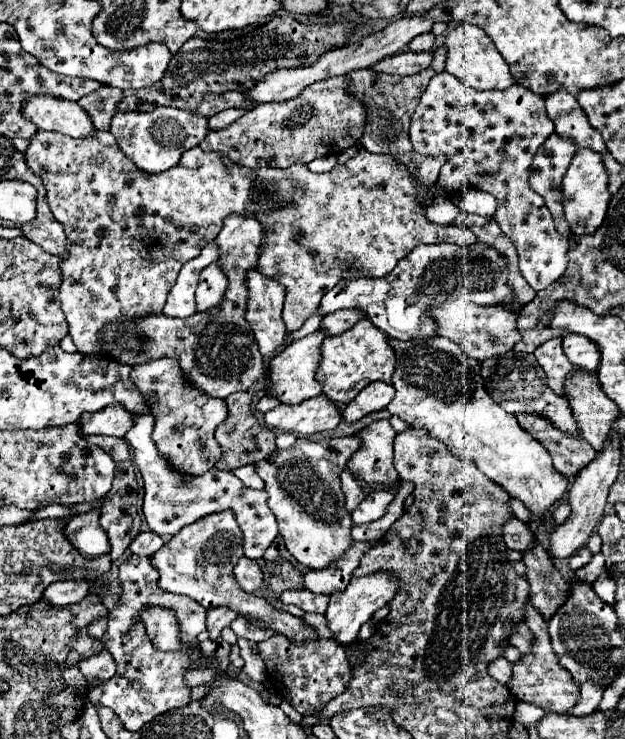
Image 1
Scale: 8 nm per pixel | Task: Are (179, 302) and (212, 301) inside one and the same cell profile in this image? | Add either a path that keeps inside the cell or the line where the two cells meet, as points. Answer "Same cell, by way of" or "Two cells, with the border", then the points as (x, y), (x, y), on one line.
Two cells, with the border (196, 312), (195, 292), (198, 288), (201, 272), (206, 267), (209, 267), (212, 263), (217, 262)

